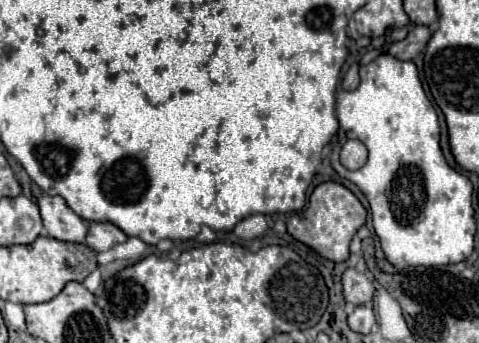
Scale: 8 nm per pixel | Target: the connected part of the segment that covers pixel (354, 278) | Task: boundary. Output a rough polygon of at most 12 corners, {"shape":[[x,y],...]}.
{"shape":[[343,272],[343,298],[353,306],[371,302],[375,286],[365,274]]}

